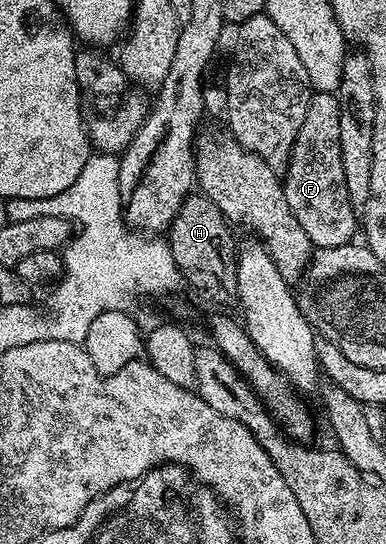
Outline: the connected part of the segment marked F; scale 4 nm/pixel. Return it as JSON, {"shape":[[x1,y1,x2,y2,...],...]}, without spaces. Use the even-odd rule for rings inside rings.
{"shape":[[317,91,306,105,306,118,294,141,288,166,282,175,290,213,306,229,313,248,337,247,353,242,358,235,358,211,347,197,342,171,341,118,339,101,330,91]]}

